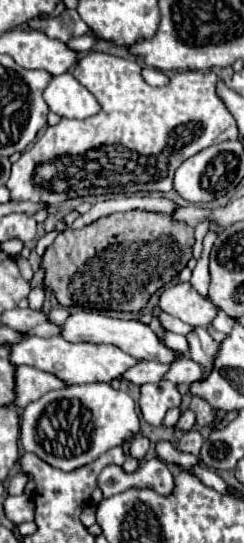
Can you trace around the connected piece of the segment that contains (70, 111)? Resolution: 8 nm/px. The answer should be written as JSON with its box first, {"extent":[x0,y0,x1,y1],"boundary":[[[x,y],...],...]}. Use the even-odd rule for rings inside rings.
{"extent":[43,73,101,119],"boundary":[[[71,73],[53,77],[43,97],[53,113],[67,119],[87,119],[101,111],[99,101]]]}

